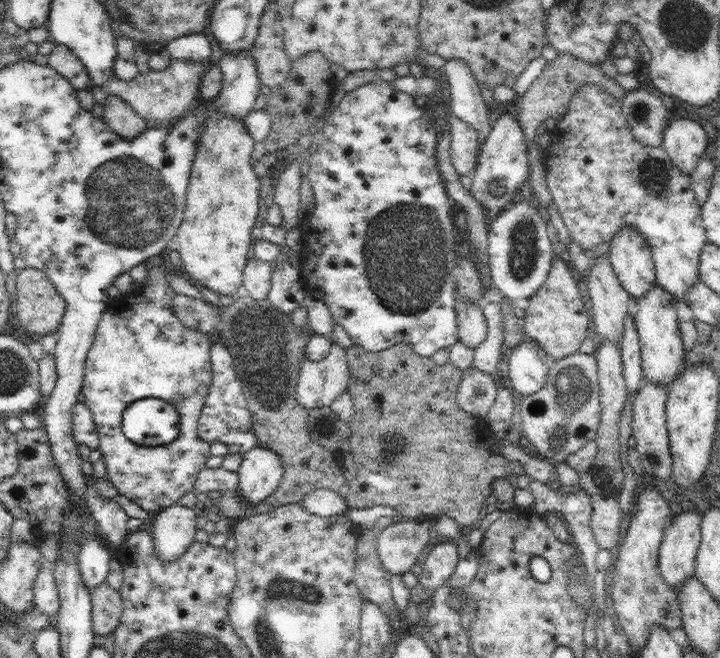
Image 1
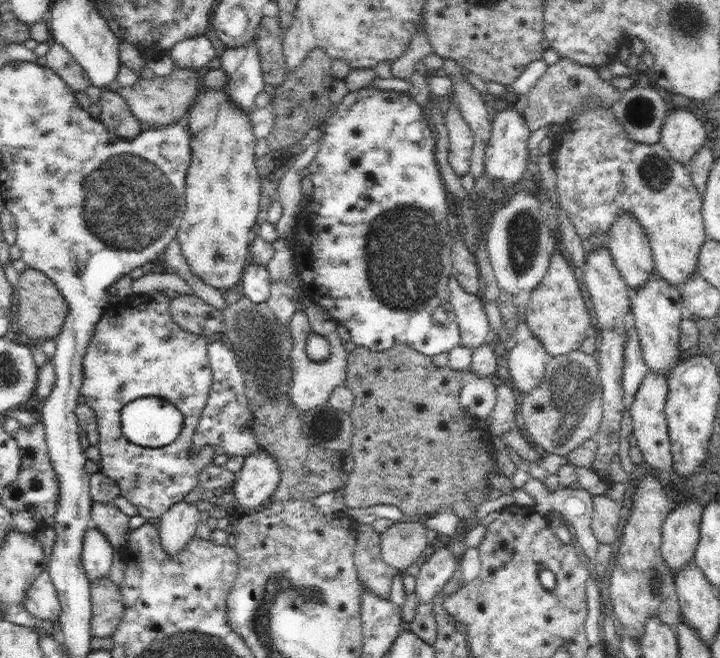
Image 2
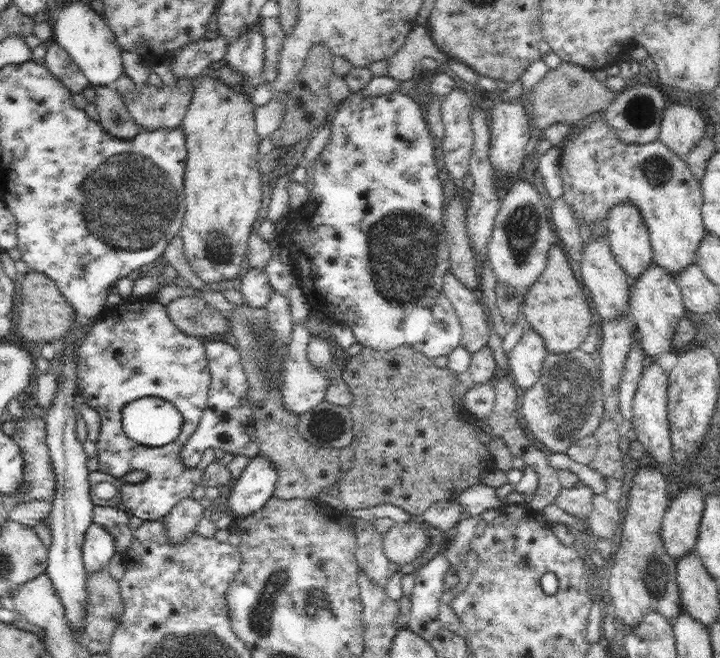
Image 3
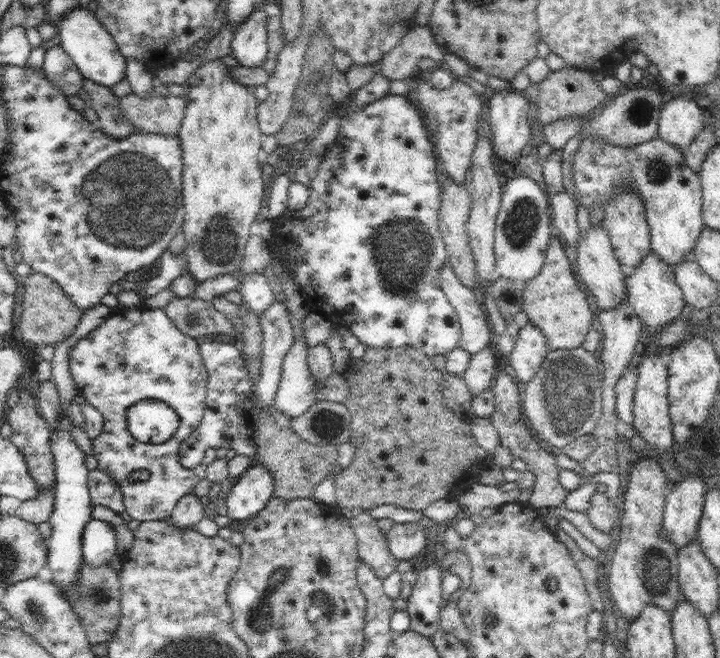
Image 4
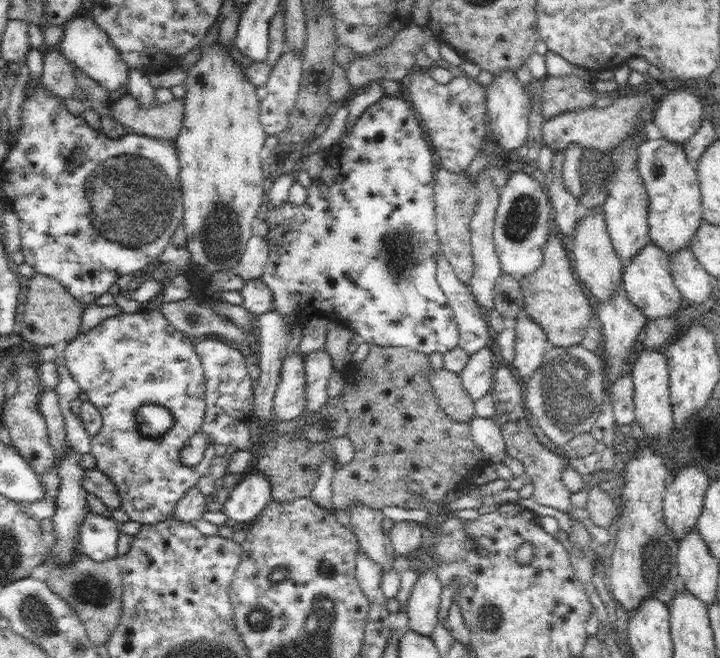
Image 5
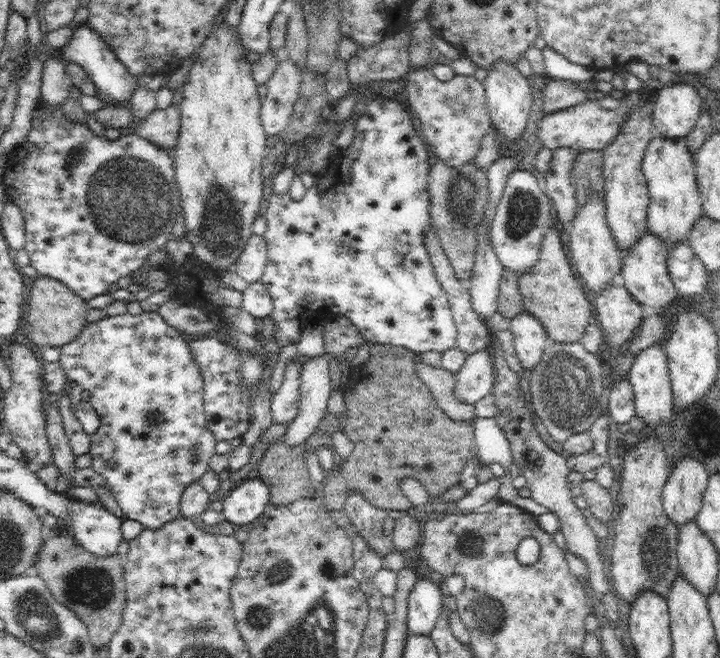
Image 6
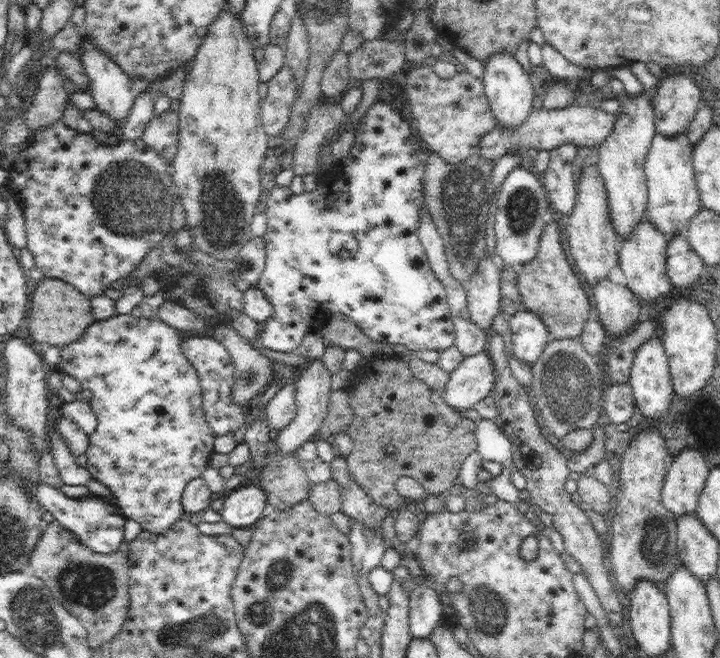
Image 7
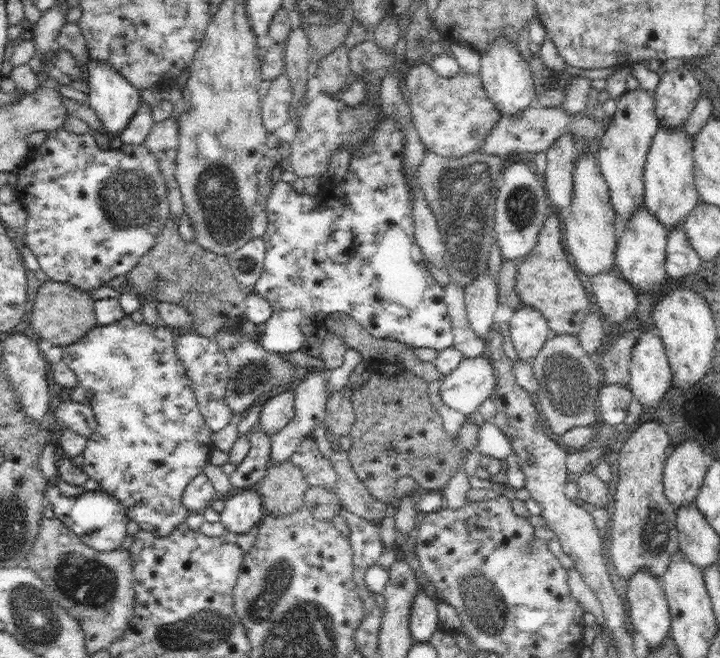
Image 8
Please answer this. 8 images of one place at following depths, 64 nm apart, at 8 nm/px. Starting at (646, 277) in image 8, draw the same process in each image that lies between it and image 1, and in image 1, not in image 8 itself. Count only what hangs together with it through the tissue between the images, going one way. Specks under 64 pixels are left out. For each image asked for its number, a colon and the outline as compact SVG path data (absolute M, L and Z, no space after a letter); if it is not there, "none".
1: M655 282L655 286L635 300L635 328L639 334L639 350L641 350L641 368L645 380L659 382L661 386L669 388L673 378L685 368L685 348L683 338L677 322L677 304L679 298L671 292L667 292L661 284Z
2: M653 270L653 274L647 278L645 284L641 284L639 288L631 292L629 312L633 314L635 330L639 334L639 346L641 346L643 360L649 368L659 370L665 376L667 376L667 372L663 372L665 364L669 360L679 360L683 356L683 352L679 350L679 332L681 332L681 312L679 310L681 308L683 308L683 300L681 300L679 290L671 282L667 282L657 270Z
3: M651 262L649 268L633 278L629 282L629 314L633 316L635 324L637 324L637 332L639 332L639 342L641 348L645 350L647 360L655 360L657 354L661 352L671 352L671 336L677 330L679 320L685 316L685 306L683 306L683 298L681 298L681 290L675 282L675 276L665 270L663 266L659 266L657 262Z
4: M653 250L643 256L639 266L633 266L631 270L625 272L625 288L627 288L625 300L633 306L635 314L641 318L643 332L647 336L653 336L657 328L661 328L661 326L669 324L671 320L675 320L681 314L681 308L685 306L683 292L675 284L673 268L665 260L661 260L661 256L655 254Z
5: M653 240L645 242L645 246L631 258L631 262L623 268L623 284L621 288L627 292L629 300L645 314L647 320L653 318L669 318L681 306L681 292L675 288L673 278L669 274L669 254L663 252Z
6: M649 228L643 232L643 236L639 236L639 240L631 248L621 250L621 276L625 278L625 288L649 314L659 314L661 310L669 312L669 302L679 296L667 272L667 254L669 250L665 242L655 236Z
7: M641 218L629 236L625 236L623 240L617 242L617 264L621 266L625 280L627 280L627 288L639 298L639 300L657 300L659 296L665 296L673 284L667 276L665 270L665 260L667 260L667 240L663 236L663 232L647 218Z

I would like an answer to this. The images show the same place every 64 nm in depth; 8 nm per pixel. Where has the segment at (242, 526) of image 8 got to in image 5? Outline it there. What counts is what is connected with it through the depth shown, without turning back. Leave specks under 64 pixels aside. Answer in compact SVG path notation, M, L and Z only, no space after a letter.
M255 472L247 474L233 486L227 496L221 498L223 514L229 518L229 524L247 524L257 518L263 508L271 502L271 482Z

